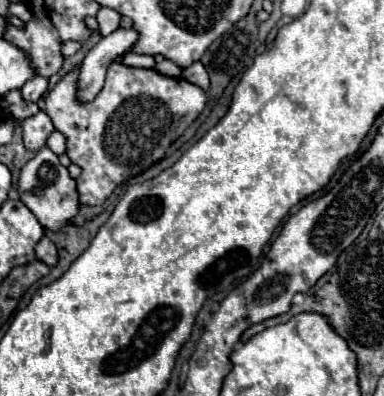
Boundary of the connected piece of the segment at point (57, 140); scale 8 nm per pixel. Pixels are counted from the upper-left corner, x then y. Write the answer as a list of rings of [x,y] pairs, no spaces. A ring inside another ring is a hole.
[[[56,130],[50,134],[50,138],[48,138],[48,142],[46,142],[46,144],[48,144],[48,148],[50,148],[50,150],[54,150],[54,154],[58,154],[58,156],[66,150],[64,136],[62,136],[60,132],[56,132]]]

